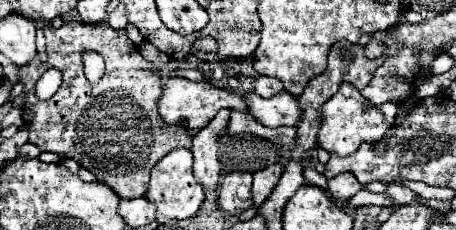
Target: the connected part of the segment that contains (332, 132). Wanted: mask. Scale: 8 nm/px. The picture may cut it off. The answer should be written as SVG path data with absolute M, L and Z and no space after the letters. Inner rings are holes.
M342 83L340 89L332 95L332 99L328 99L322 107L318 145L328 153L352 155L354 151L358 151L358 147L362 143L372 145L372 143L378 143L380 139L384 139L384 135L388 135L388 129L394 125L396 111L398 111L398 105L390 107L390 103L384 103L384 105L376 107L376 105L368 103L368 99L364 99L354 85ZM386 113L390 117L386 117Z

